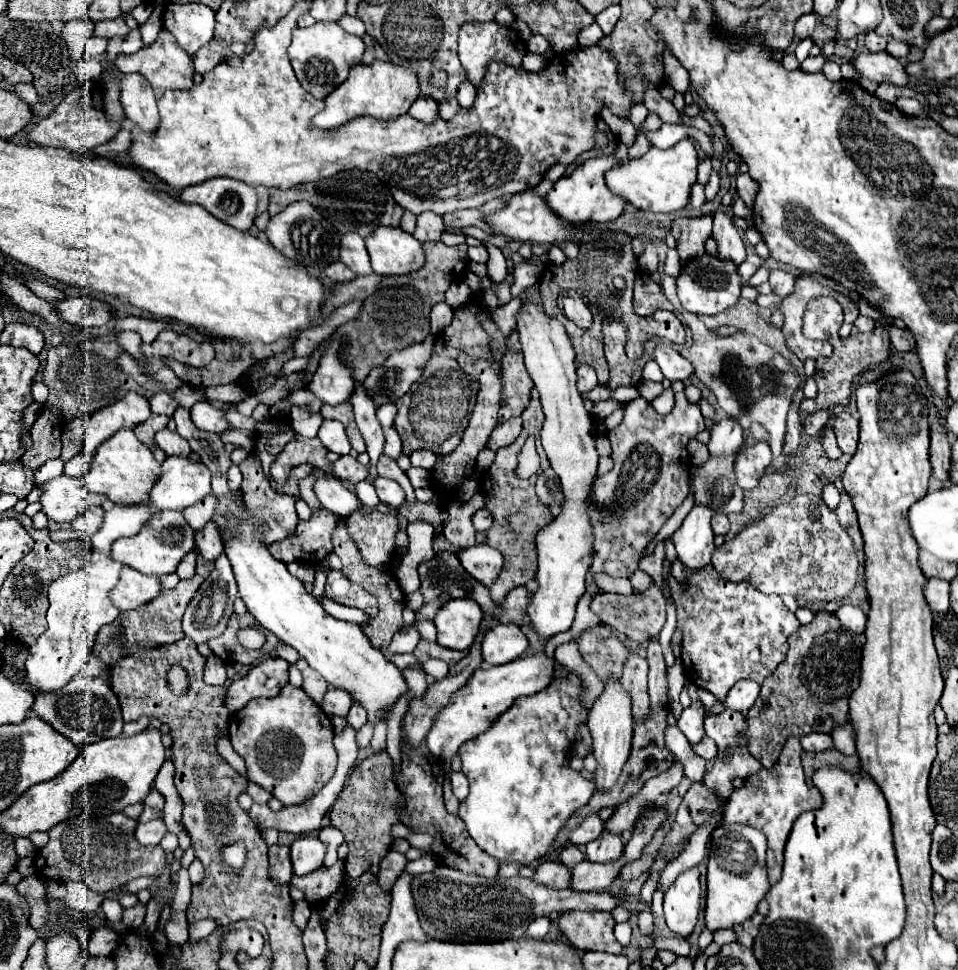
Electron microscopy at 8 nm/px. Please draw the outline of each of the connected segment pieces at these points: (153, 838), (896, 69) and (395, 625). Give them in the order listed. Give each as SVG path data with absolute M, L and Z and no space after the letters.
M152 820L152 822L138 824L134 834L136 834L136 840L144 846L158 846L166 834L166 826L162 820Z
M860 52L852 58L852 66L856 68L858 76L868 78L876 84L892 82L896 86L904 86L908 82L904 64L888 52Z
M340 518L338 524L340 524L340 526L336 528L336 532L334 532L334 536L332 536L332 542L334 542L334 552L336 552L336 554L340 556L340 560L342 560L342 574L344 574L350 582L354 582L354 584L362 586L364 590L368 590L368 594L372 594L372 596L378 600L378 616L376 616L376 618L368 618L368 622L366 622L366 624L360 624L360 628L362 628L362 632L368 636L368 640L372 642L374 648L384 648L384 646L390 644L392 636L402 628L402 608L404 608L404 604L406 604L406 602L404 602L406 596L404 596L404 592L402 592L402 588L400 588L396 576L390 576L388 572L382 572L382 570L376 570L376 568L368 568L368 566L364 566L364 564L360 562L360 554L358 554L354 542L350 540L350 536L346 534L346 522Z

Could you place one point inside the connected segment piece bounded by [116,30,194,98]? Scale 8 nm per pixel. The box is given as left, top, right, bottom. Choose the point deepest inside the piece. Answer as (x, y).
(164, 64)

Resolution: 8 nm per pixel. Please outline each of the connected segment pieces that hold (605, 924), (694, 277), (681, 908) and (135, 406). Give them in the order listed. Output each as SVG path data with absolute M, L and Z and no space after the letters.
M562 912L558 918L558 928L578 950L604 950L612 954L622 952L622 944L618 944L612 934L614 920L610 912Z
M708 252L690 258L688 262L690 264L684 262L682 272L676 276L676 290L684 310L694 314L720 314L738 302L742 290L742 276L734 262L724 262L718 254L710 256Z
M698 866L682 872L664 894L666 926L688 938L700 914L700 870Z
M126 394L112 406L104 406L104 410L96 410L96 414L90 414L82 450L70 462L64 464L64 474L66 476L84 476L94 456L94 450L106 438L110 438L116 430L124 426L134 428L136 424L144 422L148 416L150 416L150 404L140 394Z

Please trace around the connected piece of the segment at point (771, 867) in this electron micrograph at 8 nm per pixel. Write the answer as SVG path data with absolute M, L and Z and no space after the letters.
M798 736L788 738L788 742L784 744L782 754L780 754L780 760L772 770L762 768L758 774L744 780L742 788L738 788L730 794L728 806L726 806L726 812L724 812L724 820L722 820L722 824L742 822L742 824L754 826L754 828L758 828L766 834L766 838L768 838L766 866L768 866L770 884L776 884L780 880L782 852L784 852L784 844L788 840L788 834L790 834L790 828L792 828L794 820L802 812L816 810L816 808L822 806L822 794L804 784L804 770L802 770L802 764L800 764L800 754L802 754L800 738Z

